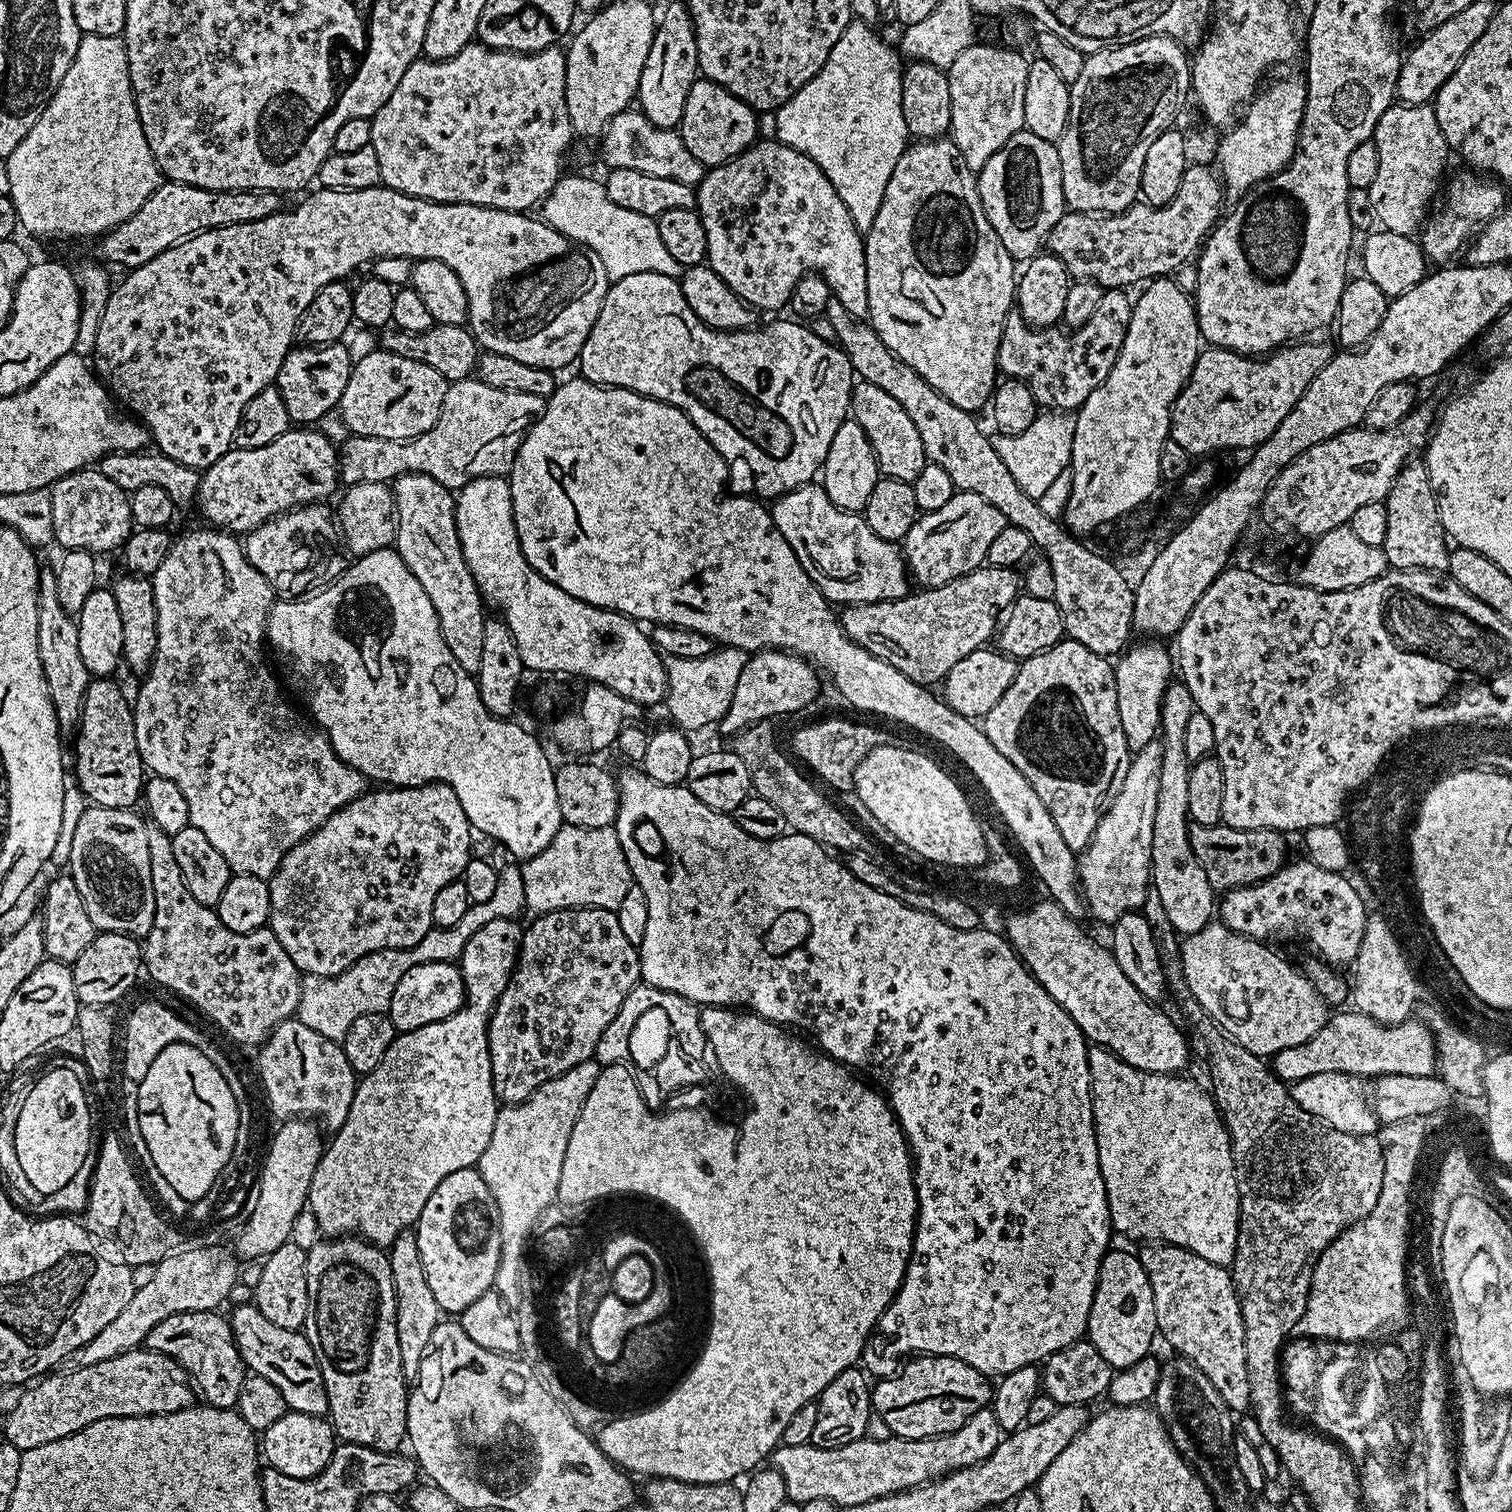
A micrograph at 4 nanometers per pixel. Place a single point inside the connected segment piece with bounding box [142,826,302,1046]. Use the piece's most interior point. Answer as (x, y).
(244, 981)

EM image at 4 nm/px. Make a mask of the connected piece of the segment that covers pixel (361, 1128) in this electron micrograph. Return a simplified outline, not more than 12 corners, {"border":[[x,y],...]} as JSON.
{"border":[[524,928],[459,958],[470,999],[399,1033],[327,1141],[307,1207],[377,1248],[479,1165],[488,1020]]}

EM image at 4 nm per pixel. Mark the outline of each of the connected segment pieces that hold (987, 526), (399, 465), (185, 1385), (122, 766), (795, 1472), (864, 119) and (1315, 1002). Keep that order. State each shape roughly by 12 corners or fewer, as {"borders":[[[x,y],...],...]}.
{"borders":[[[957,491],[917,515],[902,551],[937,588],[987,561],[1006,526],[997,506]],[[451,381],[413,440],[351,436],[345,485],[507,477],[545,397]],[[141,1346],[53,1371],[3,1417],[20,1453],[102,1418],[193,1407],[174,1358]],[[88,685],[76,780],[97,808],[131,809],[146,769],[133,705]],[[991,1407],[925,1440],[780,1444],[788,1499],[841,1509],[974,1466],[1002,1438]],[[853,18],[774,113],[862,234],[910,143],[902,56]],[[1187,933],[1190,994],[1250,1054],[1302,1046],[1330,1015],[1275,947]]]}

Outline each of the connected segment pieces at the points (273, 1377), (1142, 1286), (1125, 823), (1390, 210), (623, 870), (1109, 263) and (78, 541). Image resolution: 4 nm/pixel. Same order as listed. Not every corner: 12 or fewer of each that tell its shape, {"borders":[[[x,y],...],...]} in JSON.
{"borders":[[[252,1302],[230,1323],[244,1367],[291,1411],[327,1417],[314,1346]],[[1135,1251],[1102,1258],[1086,1336],[1115,1371],[1158,1340]],[[1163,743],[1142,746],[1084,851],[1087,915],[1143,909]],[[1393,103],[1367,188],[1383,231],[1415,237],[1450,157],[1431,103]],[[561,825],[523,863],[537,915],[616,911],[634,886],[613,827]],[[1189,163],[1160,208],[1065,211],[1047,251],[1073,281],[1171,277],[1221,219],[1221,177]],[[89,466],[50,489],[54,540],[93,554],[134,531],[129,493]]]}

